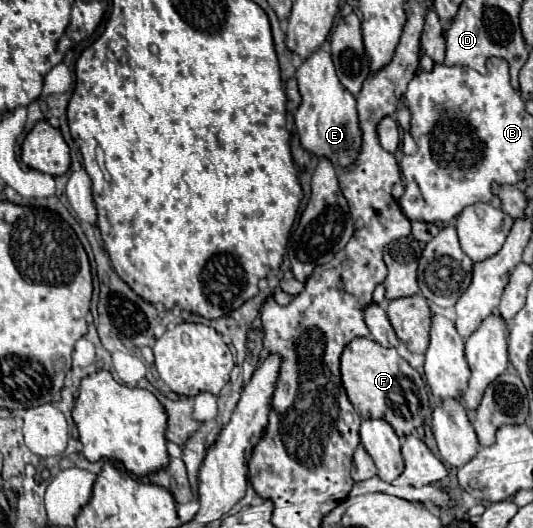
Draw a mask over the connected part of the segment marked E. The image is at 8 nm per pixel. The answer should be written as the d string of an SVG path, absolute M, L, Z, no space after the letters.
M322 48L310 54L296 70L296 80L302 94L302 104L298 106L294 120L302 146L310 154L330 158L336 168L354 164L362 144L356 98L340 84L330 54L324 52Z

